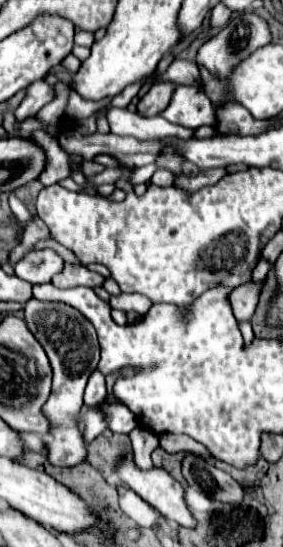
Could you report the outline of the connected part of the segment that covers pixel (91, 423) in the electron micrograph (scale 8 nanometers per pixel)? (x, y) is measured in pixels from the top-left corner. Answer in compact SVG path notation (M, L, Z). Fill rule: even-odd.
M88 407L81 419L83 419L83 425L85 425L85 439L87 439L87 443L93 441L101 431L107 429L107 425L103 421L103 411L101 408Z

